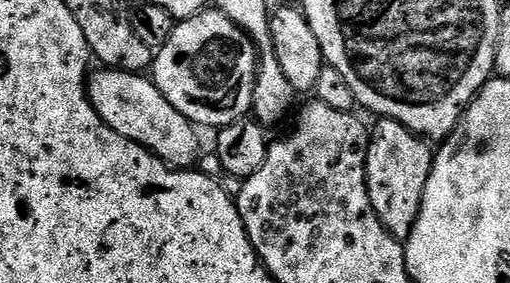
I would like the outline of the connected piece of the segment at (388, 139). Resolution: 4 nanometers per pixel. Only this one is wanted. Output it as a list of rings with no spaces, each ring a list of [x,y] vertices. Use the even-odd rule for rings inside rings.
[[[380,119],[377,122],[377,127],[374,126],[370,131],[370,142],[368,145],[368,160],[366,161],[366,177],[368,178],[368,192],[370,193],[370,205],[374,205],[374,213],[378,213],[378,217],[382,221],[382,225],[386,228],[395,239],[399,239],[401,241],[406,241],[410,237],[410,233],[414,229],[414,225],[416,224],[416,218],[418,217],[418,213],[420,212],[420,206],[422,205],[422,197],[424,196],[424,190],[426,189],[426,185],[428,184],[428,178],[430,177],[430,173],[432,172],[432,161],[434,158],[434,151],[425,140],[421,139],[419,135],[415,135],[410,129],[406,129],[406,125],[402,125],[398,121],[394,121],[393,119]]]

